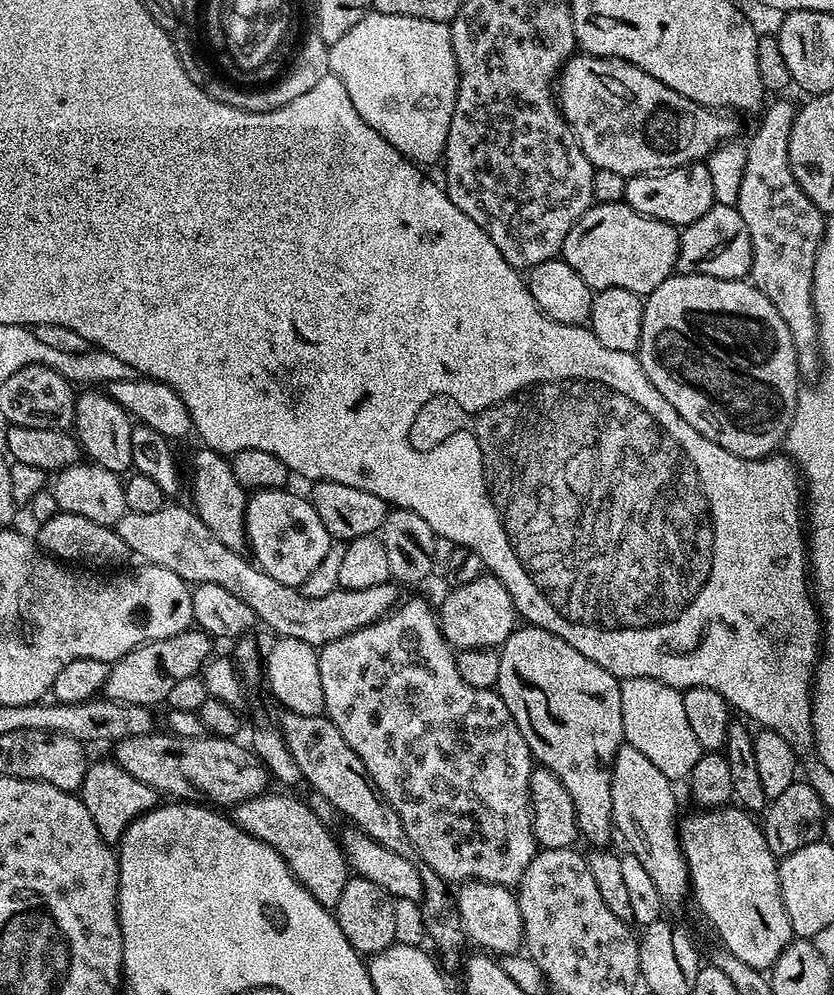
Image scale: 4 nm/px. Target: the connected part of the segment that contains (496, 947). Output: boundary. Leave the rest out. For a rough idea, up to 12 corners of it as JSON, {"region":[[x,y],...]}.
{"region":[[470,880],[455,889],[465,937],[503,958],[521,951],[515,891]]}

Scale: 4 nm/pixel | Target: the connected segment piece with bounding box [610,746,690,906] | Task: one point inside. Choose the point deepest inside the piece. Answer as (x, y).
(643, 802)

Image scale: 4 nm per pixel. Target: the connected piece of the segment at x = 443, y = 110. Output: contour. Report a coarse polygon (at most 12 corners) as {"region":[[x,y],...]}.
{"region":[[369,10],[331,44],[354,110],[417,166],[460,81],[448,24]]}

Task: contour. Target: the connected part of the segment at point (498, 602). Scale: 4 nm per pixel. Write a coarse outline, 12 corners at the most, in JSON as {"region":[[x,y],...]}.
{"region":[[485,574],[438,604],[453,649],[496,648],[518,626],[506,586]]}

